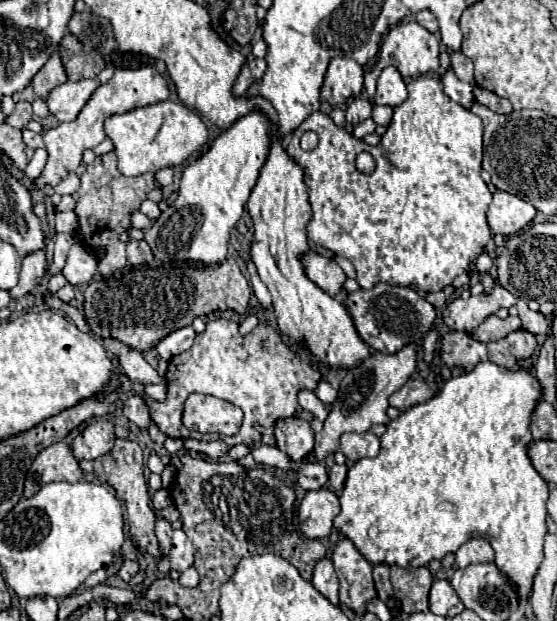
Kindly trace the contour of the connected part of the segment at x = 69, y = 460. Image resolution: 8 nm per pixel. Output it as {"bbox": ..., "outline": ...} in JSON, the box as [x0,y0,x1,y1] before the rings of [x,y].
{"bbox":[24,442,84,498],"outline":[[[64,442],[44,448],[26,474],[24,498],[34,496],[48,482],[80,482],[84,478],[78,460]]]}

